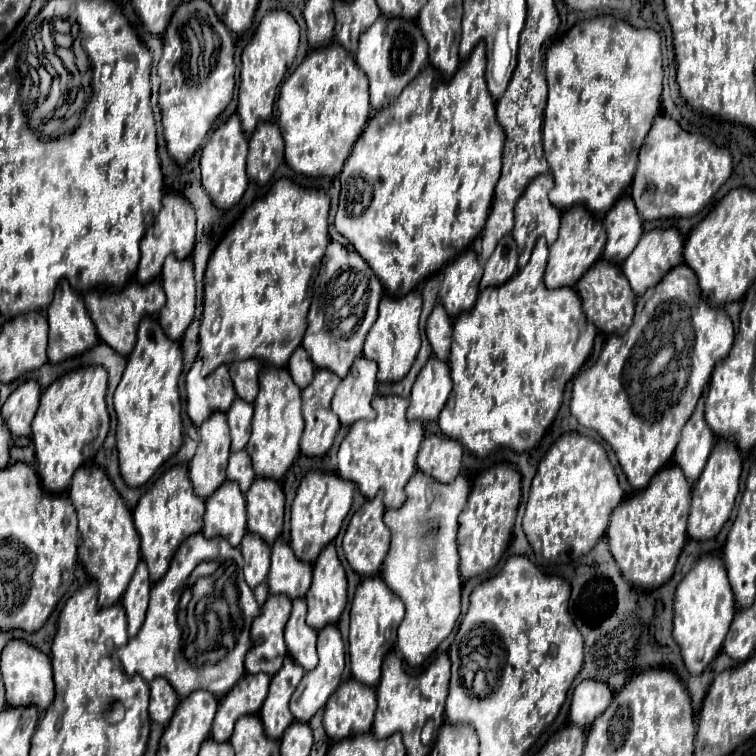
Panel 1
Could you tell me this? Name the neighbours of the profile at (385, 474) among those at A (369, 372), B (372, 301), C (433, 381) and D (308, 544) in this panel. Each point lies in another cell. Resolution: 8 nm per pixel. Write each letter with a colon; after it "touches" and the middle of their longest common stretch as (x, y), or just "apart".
A: touches (372, 415)
B: apart
C: touches (410, 419)
D: touches (345, 478)

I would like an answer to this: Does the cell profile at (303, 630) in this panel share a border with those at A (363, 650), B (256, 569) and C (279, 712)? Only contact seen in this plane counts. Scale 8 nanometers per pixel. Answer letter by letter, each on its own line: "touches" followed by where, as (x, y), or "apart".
A: apart
B: apart
C: touches (296, 661)

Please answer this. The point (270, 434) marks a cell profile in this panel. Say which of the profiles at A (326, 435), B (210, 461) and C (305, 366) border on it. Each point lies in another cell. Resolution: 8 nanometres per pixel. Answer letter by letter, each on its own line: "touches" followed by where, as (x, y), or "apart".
A: touches (303, 420)
B: apart
C: touches (293, 378)

